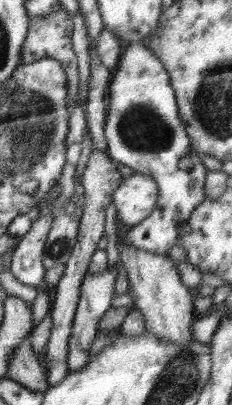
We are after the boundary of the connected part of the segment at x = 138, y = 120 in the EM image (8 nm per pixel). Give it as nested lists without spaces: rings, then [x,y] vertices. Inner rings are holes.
[[[141,42],[129,43],[125,53],[117,64],[117,72],[110,81],[109,110],[106,111],[104,126],[107,149],[111,160],[130,167],[135,173],[140,173],[157,183],[159,191],[157,203],[153,212],[137,225],[131,225],[129,230],[120,237],[122,242],[132,244],[134,248],[165,254],[178,244],[181,229],[187,225],[191,213],[206,199],[205,175],[207,170],[201,160],[201,154],[193,151],[191,140],[185,130],[185,123],[180,119],[176,94],[173,90],[169,73],[162,62]]]

